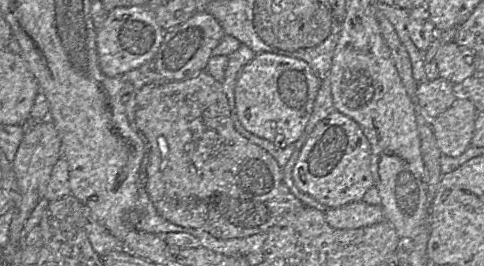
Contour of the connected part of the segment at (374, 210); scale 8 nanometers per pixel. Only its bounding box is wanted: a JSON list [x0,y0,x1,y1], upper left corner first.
[326,200,384,229]

